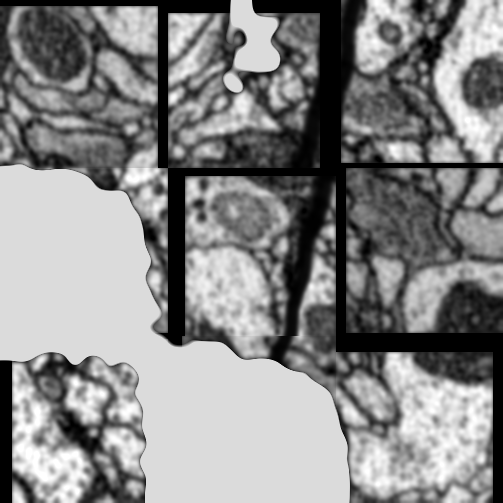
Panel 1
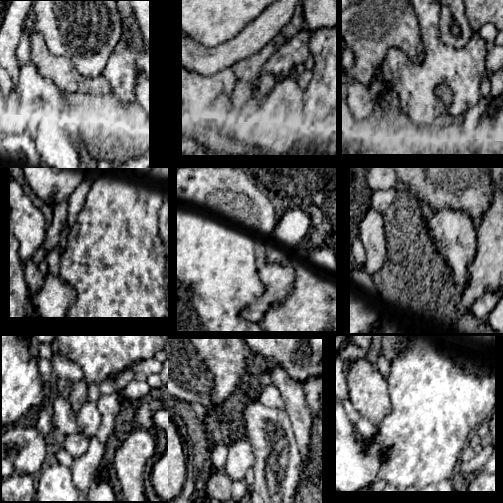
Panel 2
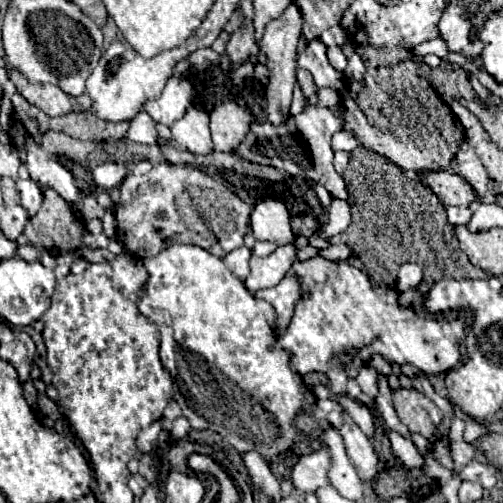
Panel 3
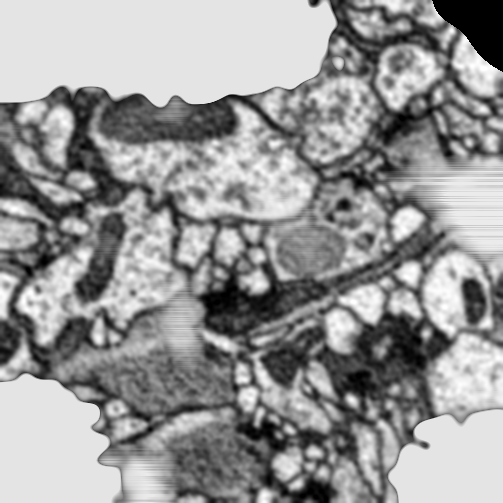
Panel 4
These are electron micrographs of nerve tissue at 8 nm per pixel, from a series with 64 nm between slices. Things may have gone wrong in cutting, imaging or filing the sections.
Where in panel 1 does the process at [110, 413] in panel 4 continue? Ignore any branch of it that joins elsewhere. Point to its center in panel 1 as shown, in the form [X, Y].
[474, 79]

